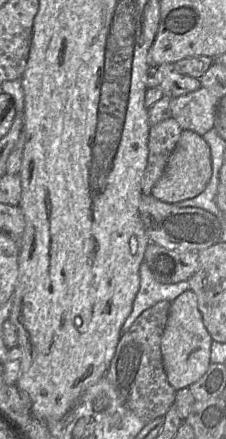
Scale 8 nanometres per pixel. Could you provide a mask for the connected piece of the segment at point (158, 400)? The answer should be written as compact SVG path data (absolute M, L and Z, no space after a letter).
M162 300L138 316L128 331L122 334L105 376L114 386L120 401L145 423L165 416L177 392L169 383L161 352L170 305L171 302Z

